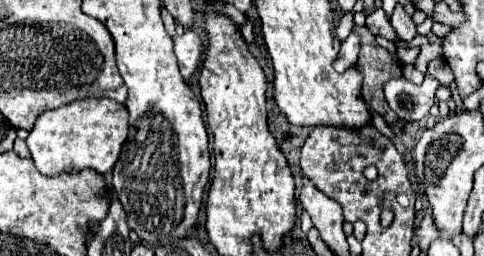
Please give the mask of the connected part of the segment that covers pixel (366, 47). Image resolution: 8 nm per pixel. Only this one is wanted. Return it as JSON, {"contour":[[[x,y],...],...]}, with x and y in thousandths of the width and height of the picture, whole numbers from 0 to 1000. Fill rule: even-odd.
{"contour":[[[733,98],[729,129],[746,145],[746,199],[738,238],[738,270],[750,285],[746,379],[771,434],[779,434],[800,473],[800,488],[812,488],[820,473],[820,449],[812,449],[808,418],[795,402],[791,332],[804,309],[829,301],[829,254],[804,215],[800,191],[779,176],[775,137],[754,98]]]}

